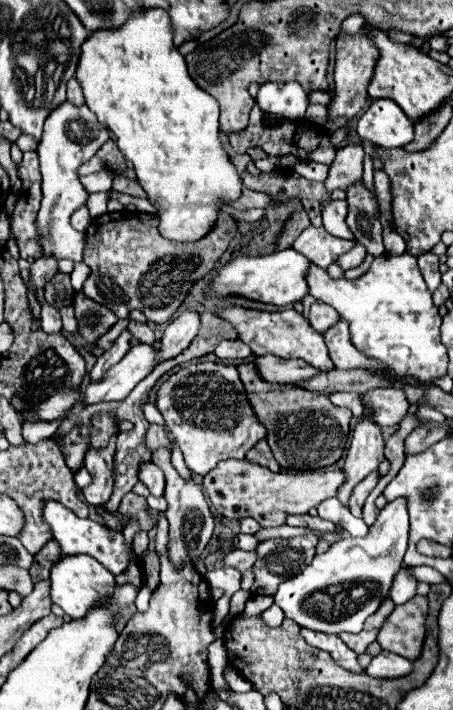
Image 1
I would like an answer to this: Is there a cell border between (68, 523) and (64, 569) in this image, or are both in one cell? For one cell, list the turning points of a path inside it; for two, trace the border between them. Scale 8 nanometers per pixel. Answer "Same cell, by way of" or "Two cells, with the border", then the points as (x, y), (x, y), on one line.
Two cells, with the border (64, 555), (87, 555), (93, 557), (98, 563), (103, 564), (113, 576), (116, 576)

